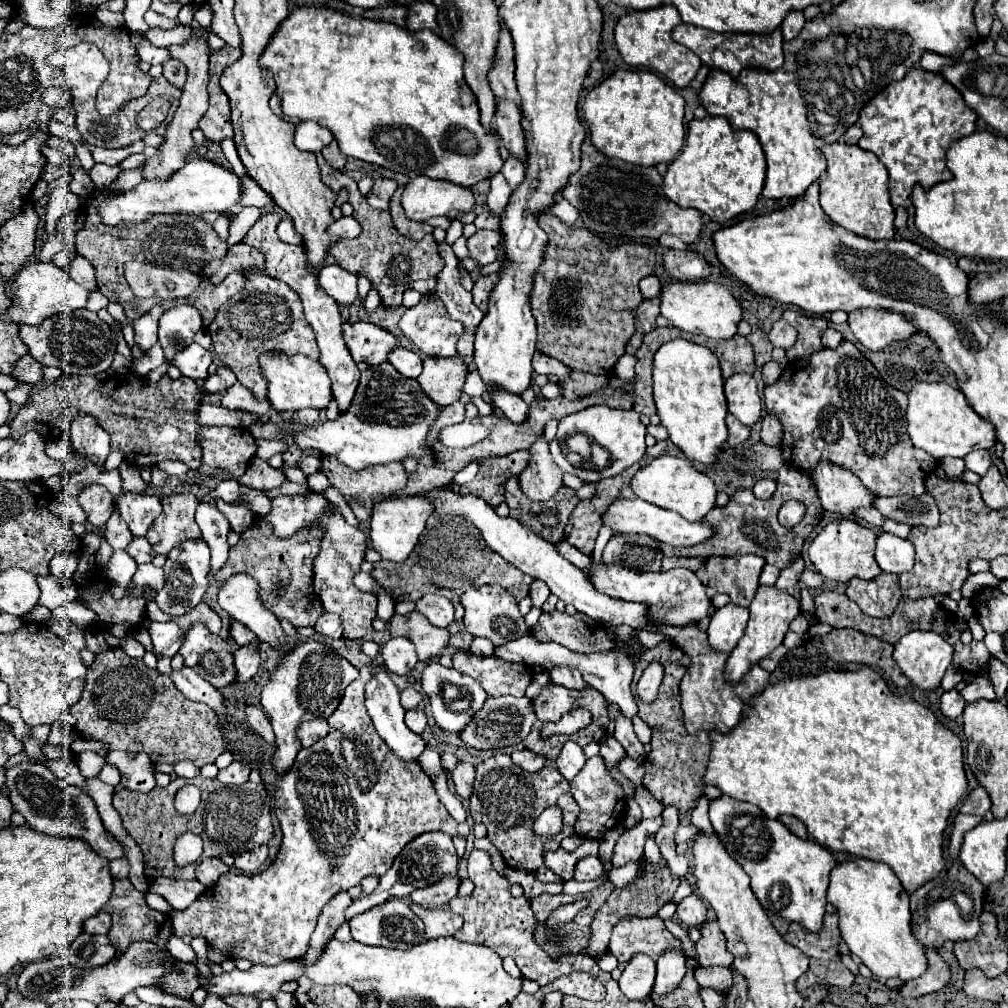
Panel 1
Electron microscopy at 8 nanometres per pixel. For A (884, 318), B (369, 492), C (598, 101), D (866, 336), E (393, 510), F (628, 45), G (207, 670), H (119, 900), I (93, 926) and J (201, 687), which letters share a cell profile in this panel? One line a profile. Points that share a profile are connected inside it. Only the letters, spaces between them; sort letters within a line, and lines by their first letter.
A D
B
C
E
F
G
H
I
J

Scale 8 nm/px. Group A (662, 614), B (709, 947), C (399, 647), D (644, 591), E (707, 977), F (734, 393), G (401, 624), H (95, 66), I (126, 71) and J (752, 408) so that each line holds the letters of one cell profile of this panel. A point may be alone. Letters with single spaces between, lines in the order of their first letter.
A D
B
C
E
F J
G
H
I

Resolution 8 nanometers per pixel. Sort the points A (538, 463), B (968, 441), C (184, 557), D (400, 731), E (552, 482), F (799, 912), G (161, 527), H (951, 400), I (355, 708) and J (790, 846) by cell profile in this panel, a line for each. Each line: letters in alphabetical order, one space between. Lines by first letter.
A E
B H
C
D
F J
G
I

